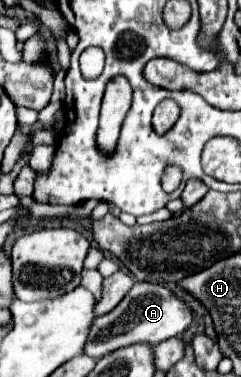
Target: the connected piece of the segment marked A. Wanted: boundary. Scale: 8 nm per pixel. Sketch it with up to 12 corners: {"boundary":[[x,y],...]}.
{"boundary":[[137,282],[95,320],[85,354],[183,334],[189,304]]}

